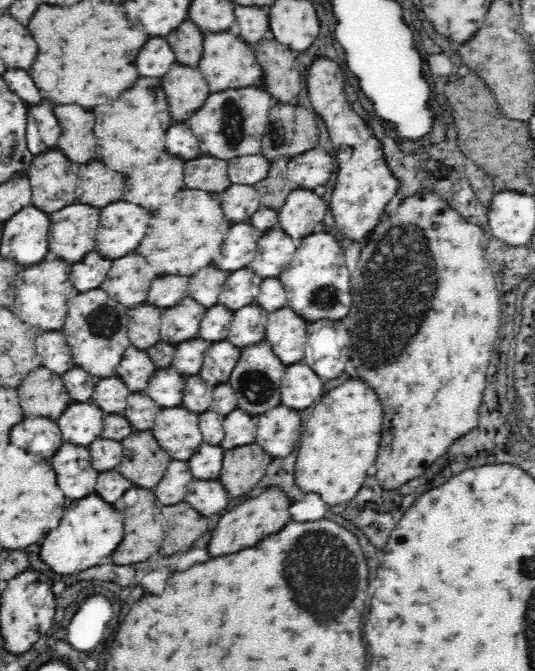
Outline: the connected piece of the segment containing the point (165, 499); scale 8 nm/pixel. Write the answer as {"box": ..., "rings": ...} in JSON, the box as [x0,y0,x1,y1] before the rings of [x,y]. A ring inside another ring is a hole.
{"box":[154,460,192,506],"rings":[[[174,460],[168,466],[168,472],[164,476],[164,480],[154,488],[158,500],[166,506],[174,506],[176,502],[184,500],[186,492],[188,492],[188,484],[192,482],[192,474],[186,462],[178,462]]]}

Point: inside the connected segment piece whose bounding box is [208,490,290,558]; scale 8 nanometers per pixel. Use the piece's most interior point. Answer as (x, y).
(254, 520)

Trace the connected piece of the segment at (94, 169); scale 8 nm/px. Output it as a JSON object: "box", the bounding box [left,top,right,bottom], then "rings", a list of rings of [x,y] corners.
{"box":[76,162,122,208],"rings":[[[94,162],[80,168],[80,188],[76,190],[80,204],[90,204],[104,208],[122,198],[122,176],[106,170],[102,164]]]}

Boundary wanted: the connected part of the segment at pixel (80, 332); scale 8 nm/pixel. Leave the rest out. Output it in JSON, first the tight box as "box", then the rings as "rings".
{"box":[64,288,130,378],"rings":[[[96,288],[92,292],[74,295],[64,324],[64,334],[74,354],[74,362],[92,376],[100,378],[114,376],[114,368],[118,366],[124,351],[130,346],[130,340],[126,336],[128,330],[126,324],[128,324],[128,308],[112,300],[104,290]]]}

